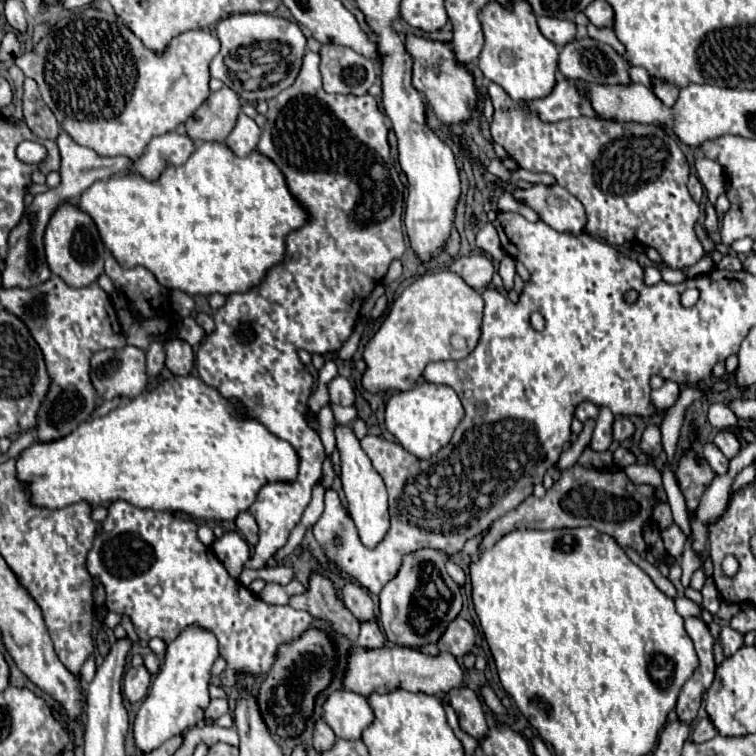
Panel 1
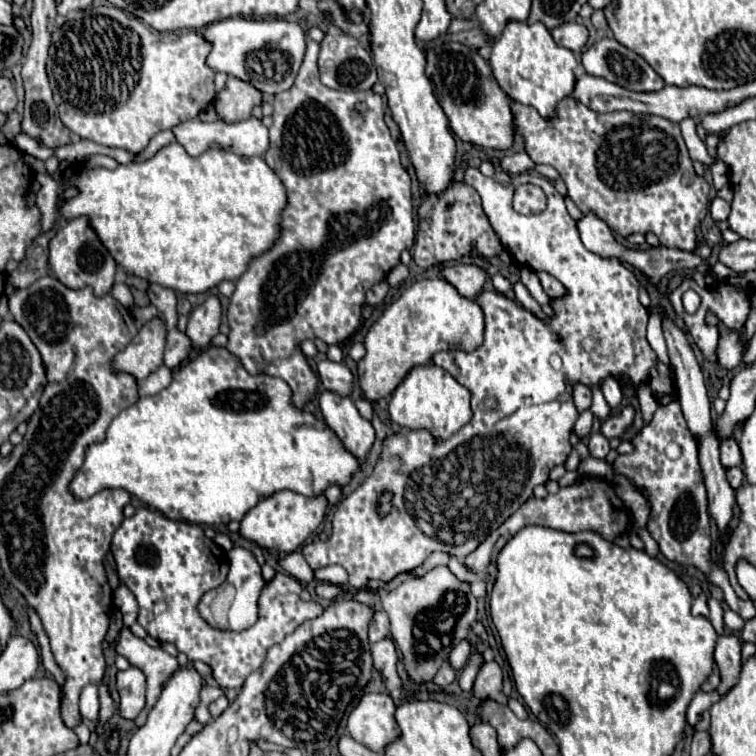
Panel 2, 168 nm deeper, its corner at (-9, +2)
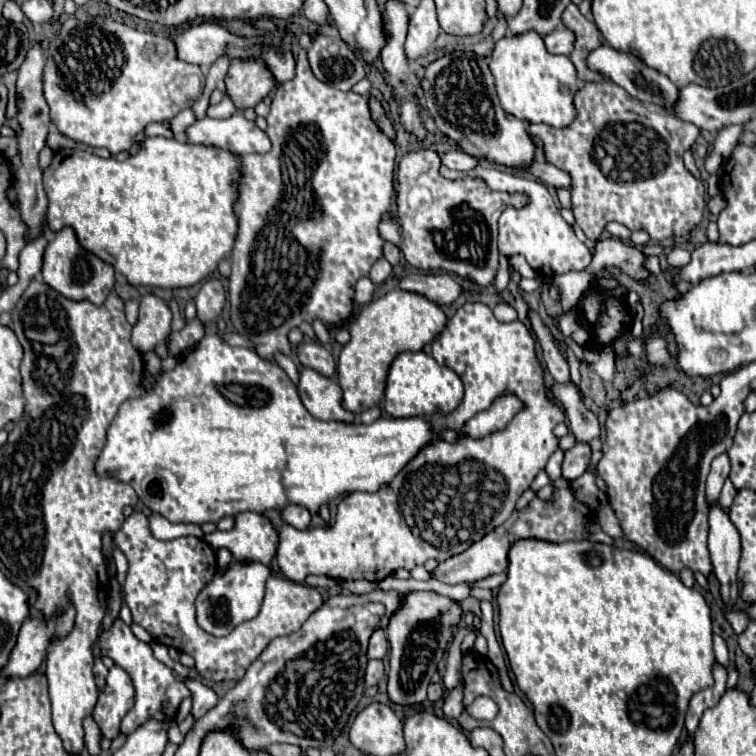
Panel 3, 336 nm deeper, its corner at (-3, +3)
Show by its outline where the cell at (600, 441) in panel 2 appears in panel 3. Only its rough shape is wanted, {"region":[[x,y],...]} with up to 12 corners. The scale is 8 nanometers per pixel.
{"region":[[591,445],[565,451],[563,477],[581,477],[591,461]]}

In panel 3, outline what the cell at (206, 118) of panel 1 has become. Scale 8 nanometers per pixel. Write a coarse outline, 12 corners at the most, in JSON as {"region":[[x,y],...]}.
{"region":[[255,57],[231,61],[225,85],[237,111],[255,107],[275,87]]}

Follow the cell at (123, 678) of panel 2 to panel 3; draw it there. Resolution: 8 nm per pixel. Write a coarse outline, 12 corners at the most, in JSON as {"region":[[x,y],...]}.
{"region":[[113,665],[93,717],[107,739],[133,707],[133,681]]}

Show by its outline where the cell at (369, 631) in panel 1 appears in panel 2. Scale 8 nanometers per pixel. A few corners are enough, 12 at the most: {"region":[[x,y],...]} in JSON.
{"region":[[389,638],[371,644],[373,666],[385,678],[391,696],[401,700],[395,670],[395,644]]}

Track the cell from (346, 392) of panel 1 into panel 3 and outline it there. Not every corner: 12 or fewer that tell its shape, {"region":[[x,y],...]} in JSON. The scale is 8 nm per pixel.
{"region":[[317,341],[297,349],[303,367],[323,377],[335,373],[331,353]]}

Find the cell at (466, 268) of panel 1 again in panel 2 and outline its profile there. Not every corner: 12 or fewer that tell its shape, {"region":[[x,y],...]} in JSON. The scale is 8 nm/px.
{"region":[[473,264],[443,268],[447,280],[465,298],[475,298],[485,272]]}

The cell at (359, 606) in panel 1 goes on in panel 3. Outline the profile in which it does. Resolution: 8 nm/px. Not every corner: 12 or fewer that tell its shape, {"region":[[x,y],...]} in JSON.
{"region":[[385,629],[369,639],[369,659],[383,659],[387,651]]}

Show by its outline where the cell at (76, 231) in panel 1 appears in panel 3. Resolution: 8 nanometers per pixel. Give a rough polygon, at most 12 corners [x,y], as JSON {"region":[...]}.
{"region":[[73,227],[45,247],[43,281],[69,299],[101,305],[109,263],[79,245]]}

